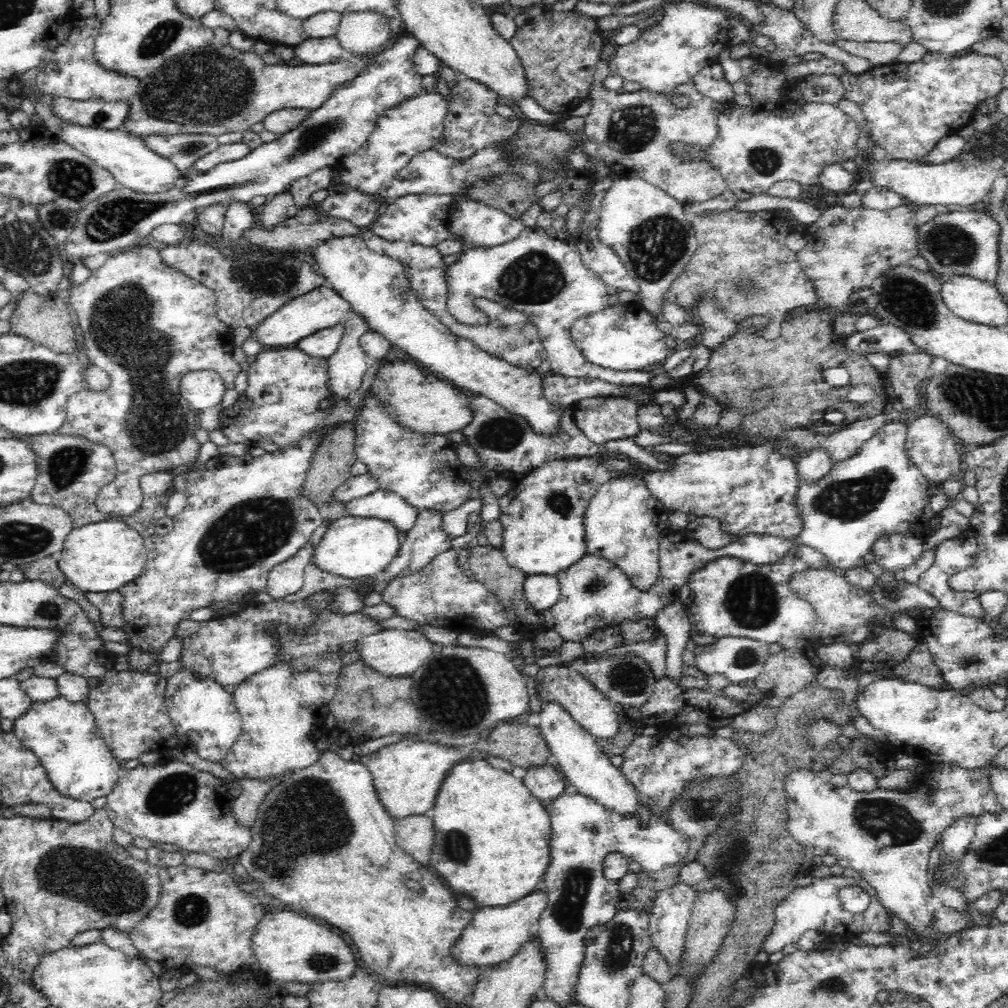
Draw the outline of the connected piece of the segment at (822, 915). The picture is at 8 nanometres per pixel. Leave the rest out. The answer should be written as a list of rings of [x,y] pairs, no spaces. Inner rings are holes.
[[[824,876],[824,878],[815,878],[812,884],[804,887],[796,887],[793,891],[786,895],[786,898],[780,902],[775,909],[776,924],[772,928],[772,934],[766,938],[764,942],[764,952],[771,954],[782,950],[787,944],[794,944],[800,936],[807,930],[818,930],[828,936],[843,935],[850,931],[850,934],[858,934],[868,929],[872,929],[877,933],[886,933],[890,930],[891,914],[880,904],[875,897],[874,890],[864,878],[839,876]],[[859,886],[866,895],[867,911],[865,914],[854,914],[844,909],[842,901],[840,901],[839,892],[842,888]]]

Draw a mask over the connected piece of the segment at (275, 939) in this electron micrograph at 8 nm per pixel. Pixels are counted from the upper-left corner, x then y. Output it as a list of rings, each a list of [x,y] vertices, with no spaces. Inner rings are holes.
[[[268,906],[267,914],[254,934],[252,940],[253,957],[260,961],[259,971],[279,982],[305,982],[312,985],[328,981],[344,981],[354,976],[358,964],[348,942],[326,930],[322,924],[310,917],[296,916],[287,909],[278,910]]]

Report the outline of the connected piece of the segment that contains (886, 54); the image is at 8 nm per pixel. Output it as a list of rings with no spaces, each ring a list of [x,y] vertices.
[[[838,37],[831,43],[836,48],[845,50],[854,56],[870,60],[874,67],[895,62],[898,54],[904,49],[904,46],[895,42],[856,42]]]

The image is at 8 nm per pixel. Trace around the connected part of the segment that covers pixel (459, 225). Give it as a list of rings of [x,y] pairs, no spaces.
[[[469,197],[456,199],[454,214],[450,220],[451,238],[460,240],[464,250],[474,247],[500,246],[516,238],[524,227],[520,218],[514,218],[504,211]]]

